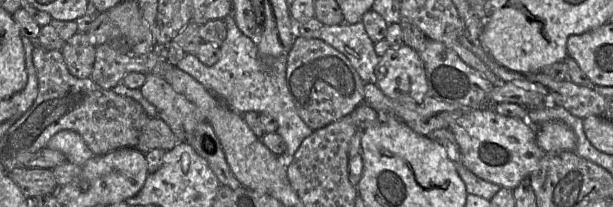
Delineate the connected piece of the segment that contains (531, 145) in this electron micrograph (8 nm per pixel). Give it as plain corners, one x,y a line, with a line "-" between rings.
471,109
448,129
455,136
460,148
461,163
467,170
512,190
529,178
545,155
536,142
536,130
527,119
499,115
491,109

